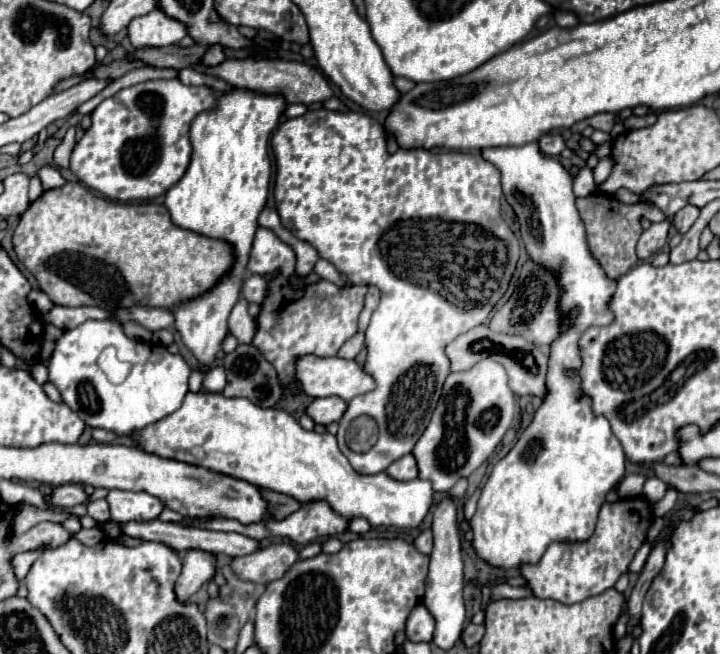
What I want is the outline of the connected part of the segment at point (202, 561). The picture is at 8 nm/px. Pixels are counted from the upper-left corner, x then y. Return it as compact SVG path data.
M189 549L183 555L183 571L175 585L175 595L179 603L187 603L189 597L199 591L203 583L207 583L213 577L215 571L215 559L211 553L201 549Z

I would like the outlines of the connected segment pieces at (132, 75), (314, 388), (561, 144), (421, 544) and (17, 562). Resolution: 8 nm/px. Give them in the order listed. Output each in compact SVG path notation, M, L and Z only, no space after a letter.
M139 67L139 69L133 69L129 73L125 73L121 79L113 81L99 97L105 99L105 97L113 97L117 91L125 89L125 87L131 87L131 85L137 85L137 83L143 83L143 81L149 81L149 79L175 79L177 77L177 69L159 69L159 67Z
M315 355L301 357L297 359L297 379L309 397L337 395L345 401L351 401L353 397L375 389L375 381L363 369L363 365L359 365L355 359L341 359L341 357L315 357Z
M545 133L545 135L541 135L541 139L539 139L539 149L541 149L545 155L551 155L551 157L561 155L565 147L567 147L567 145L565 145L565 139L563 139L559 133Z
M425 529L419 533L419 537L415 539L415 547L421 551L421 553L431 553L433 549L433 535L431 535L431 529Z
M37 547L37 549L33 549L33 551L25 551L25 553L17 553L15 557L13 557L13 569L15 569L15 575L17 575L17 581L23 581L25 579L25 575L27 575L27 571L29 571L29 567L33 565L33 561L41 555L43 551Z

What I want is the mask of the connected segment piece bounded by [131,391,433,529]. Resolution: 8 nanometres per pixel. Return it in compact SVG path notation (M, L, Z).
M189 391L175 413L133 431L131 439L147 453L245 479L301 503L325 499L345 519L365 517L371 527L397 525L401 529L415 529L433 501L431 483L423 479L401 483L385 473L361 475L339 451L335 435L305 431L287 411L263 409L249 399L229 399L223 393Z

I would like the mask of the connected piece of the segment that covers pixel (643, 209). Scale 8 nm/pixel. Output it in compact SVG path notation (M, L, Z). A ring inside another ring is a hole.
M597 193L587 195L587 197L577 197L577 209L579 215L583 219L585 225L585 233L587 233L587 245L591 255L599 261L599 265L603 267L605 275L609 279L619 279L621 275L625 275L633 265L637 265L637 255L635 255L635 245L637 239L641 237L643 229L641 229L641 219L649 219L649 221L663 221L667 219L665 213L655 205L655 203L621 203L619 199L615 199L613 205L613 197L607 195L607 199L601 199Z

